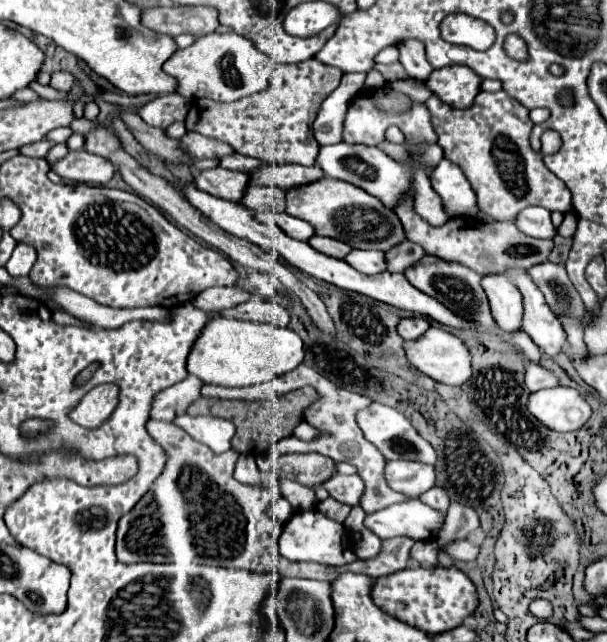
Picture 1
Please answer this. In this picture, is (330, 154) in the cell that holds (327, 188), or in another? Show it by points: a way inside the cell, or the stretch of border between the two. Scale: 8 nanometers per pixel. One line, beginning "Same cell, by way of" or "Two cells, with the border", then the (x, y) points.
Two cells, with the border (325, 176), (357, 185), (360, 189), (364, 189), (364, 191), (380, 199), (385, 206), (394, 210)

